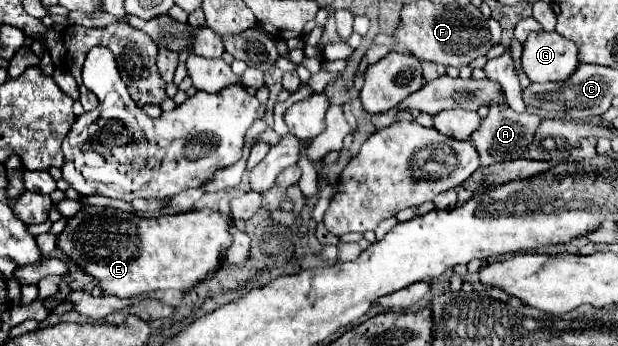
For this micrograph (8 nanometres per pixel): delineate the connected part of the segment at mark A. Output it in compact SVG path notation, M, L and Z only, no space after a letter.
M491 103L489 113L481 119L479 129L471 135L475 147L479 149L481 165L491 165L499 161L513 161L515 155L525 153L525 145L529 145L535 137L535 131L539 127L541 119L531 113L515 113L509 105Z

